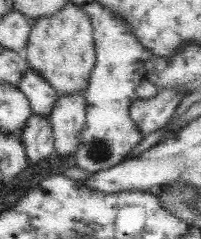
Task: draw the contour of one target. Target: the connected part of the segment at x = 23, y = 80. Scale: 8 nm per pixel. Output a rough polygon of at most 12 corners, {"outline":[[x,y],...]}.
{"outline":[[26,68],[16,87],[32,114],[48,117],[58,97],[36,72]]}

